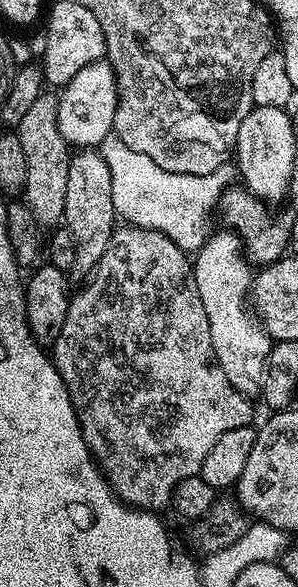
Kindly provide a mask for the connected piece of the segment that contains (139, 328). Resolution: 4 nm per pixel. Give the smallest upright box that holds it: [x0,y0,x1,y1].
[49,225,252,511]

